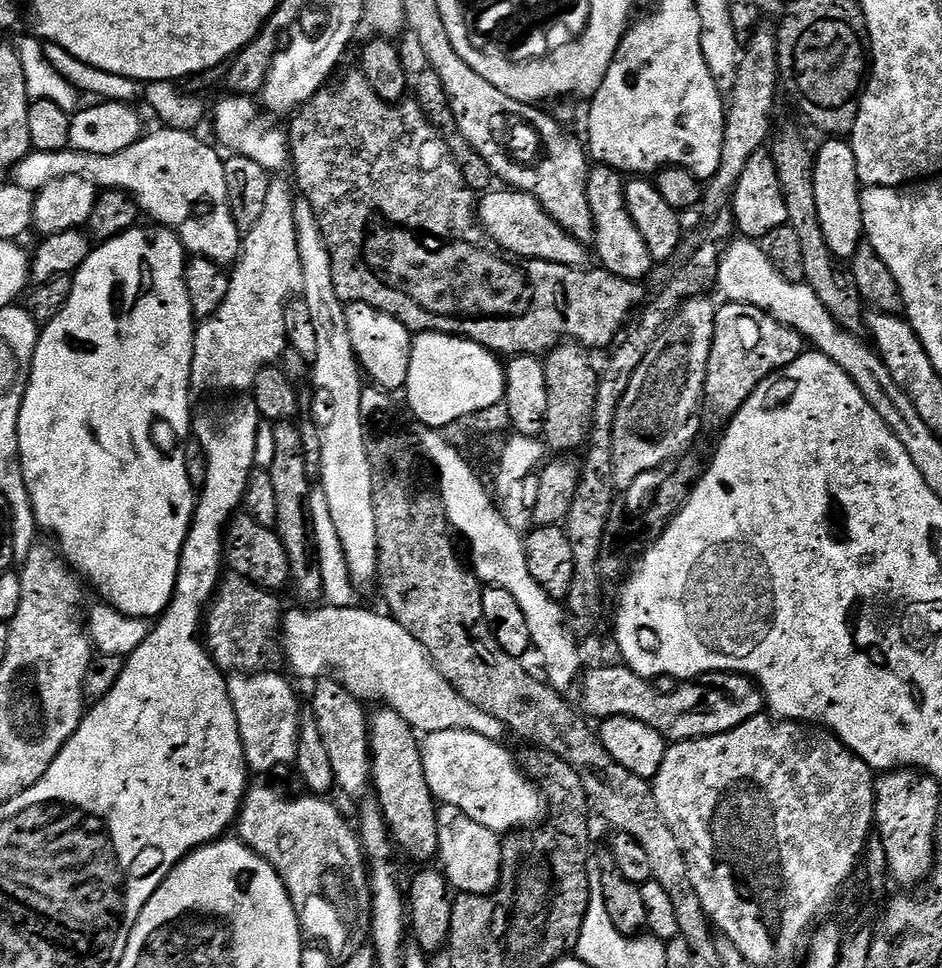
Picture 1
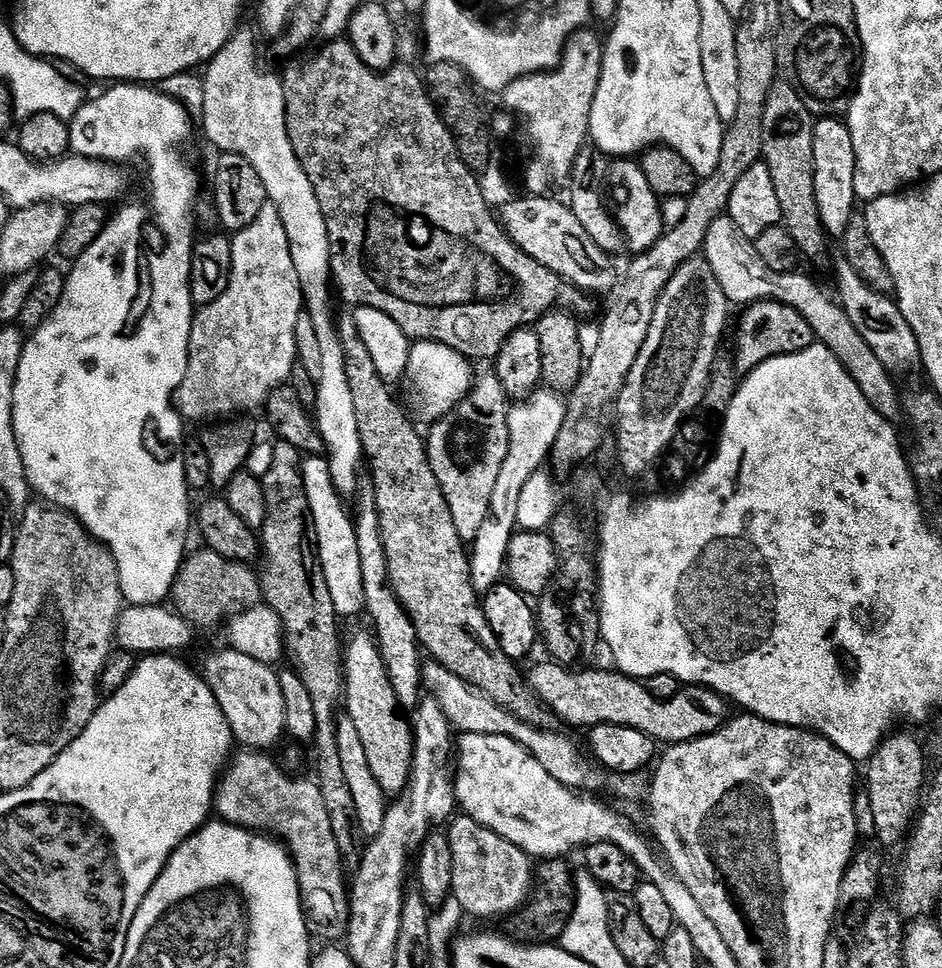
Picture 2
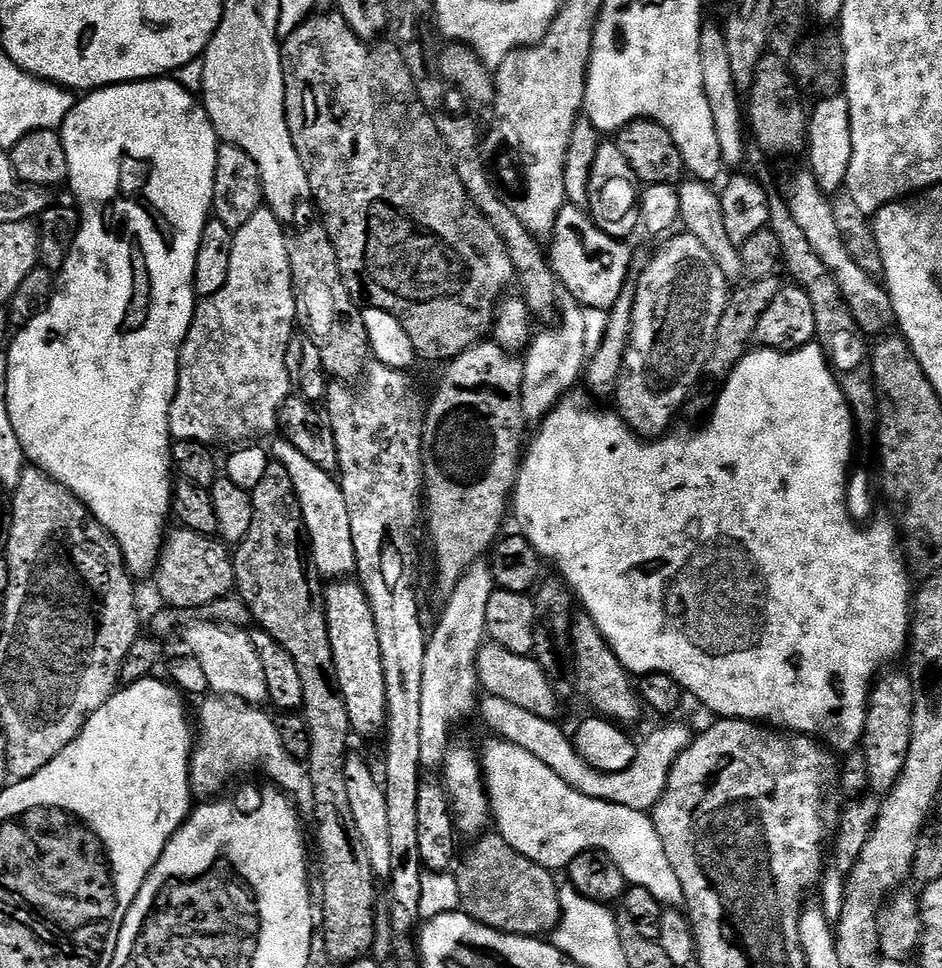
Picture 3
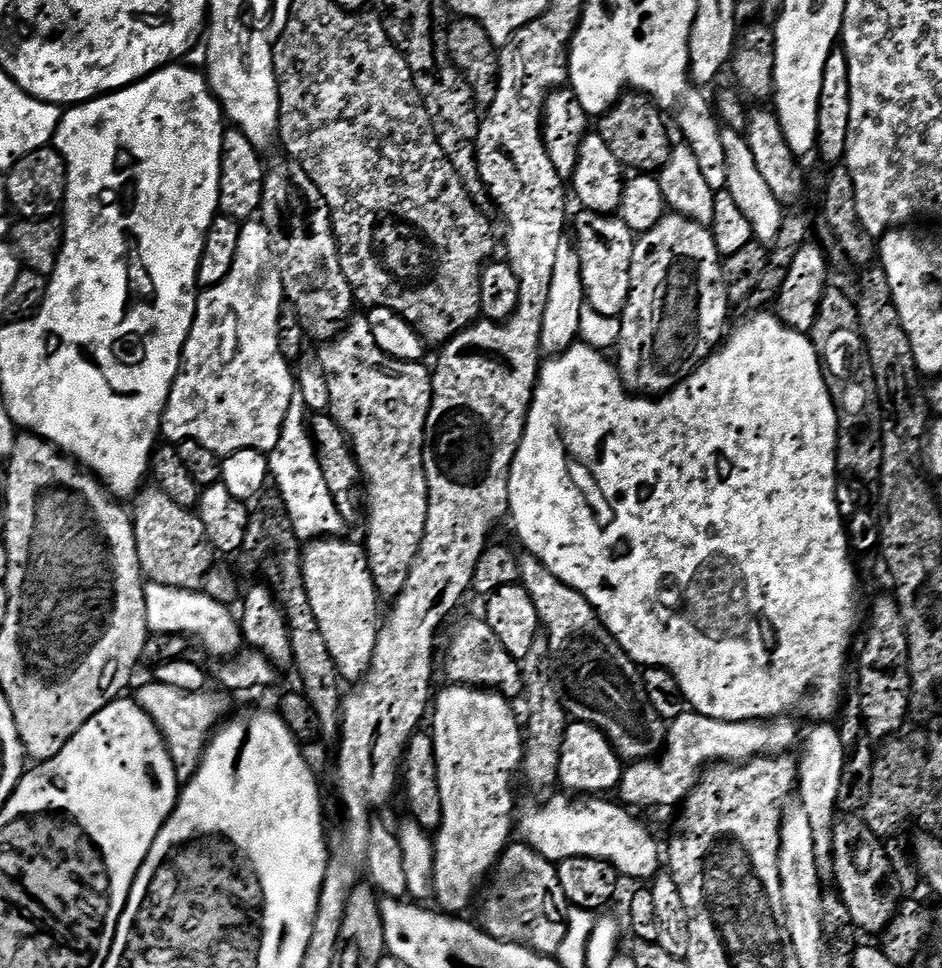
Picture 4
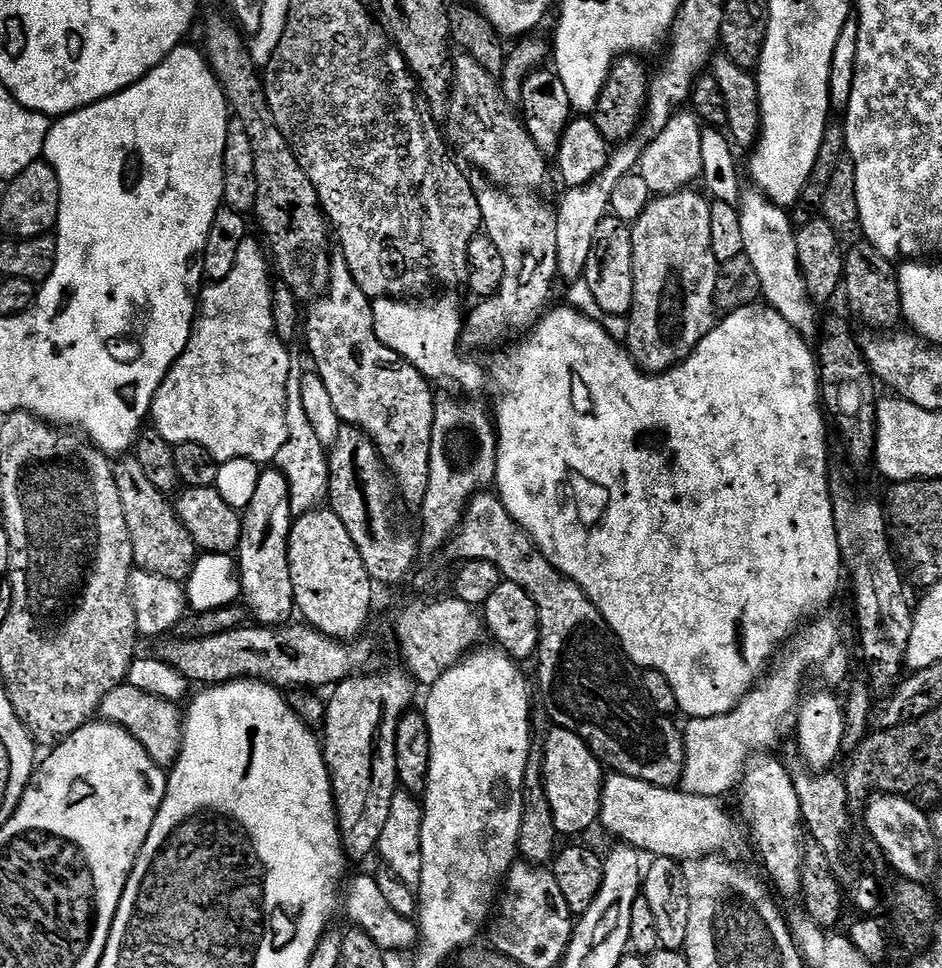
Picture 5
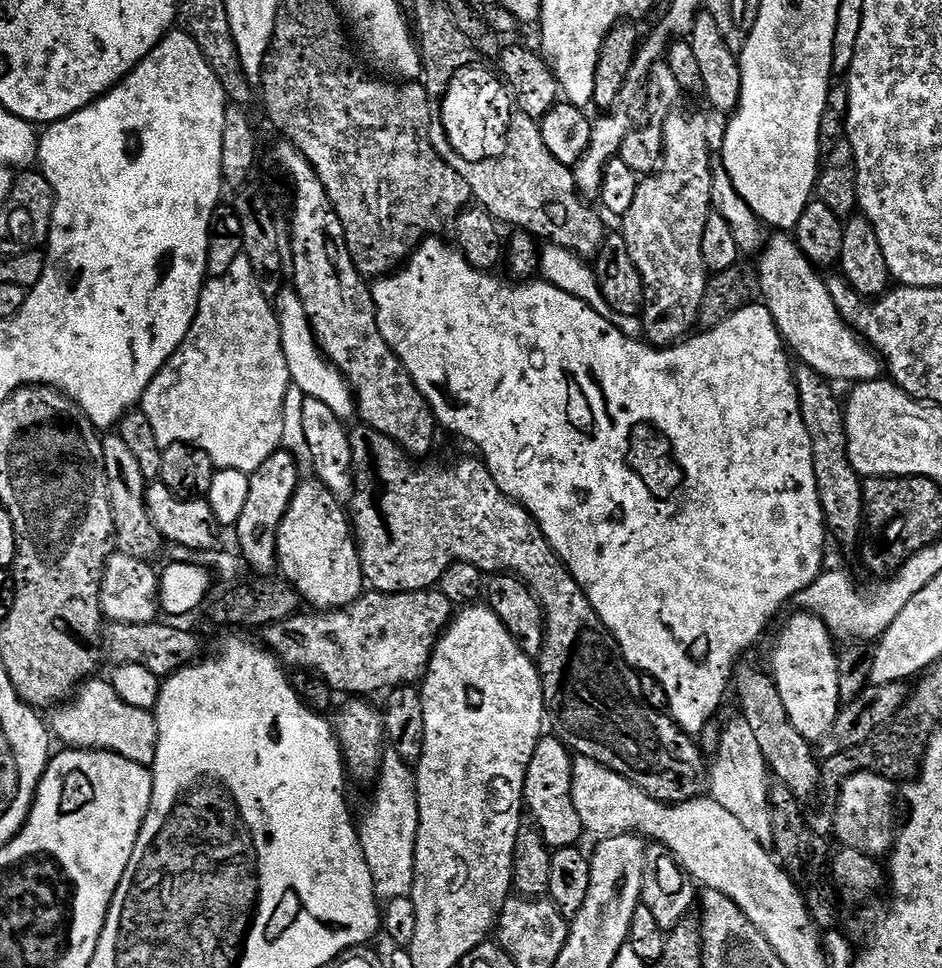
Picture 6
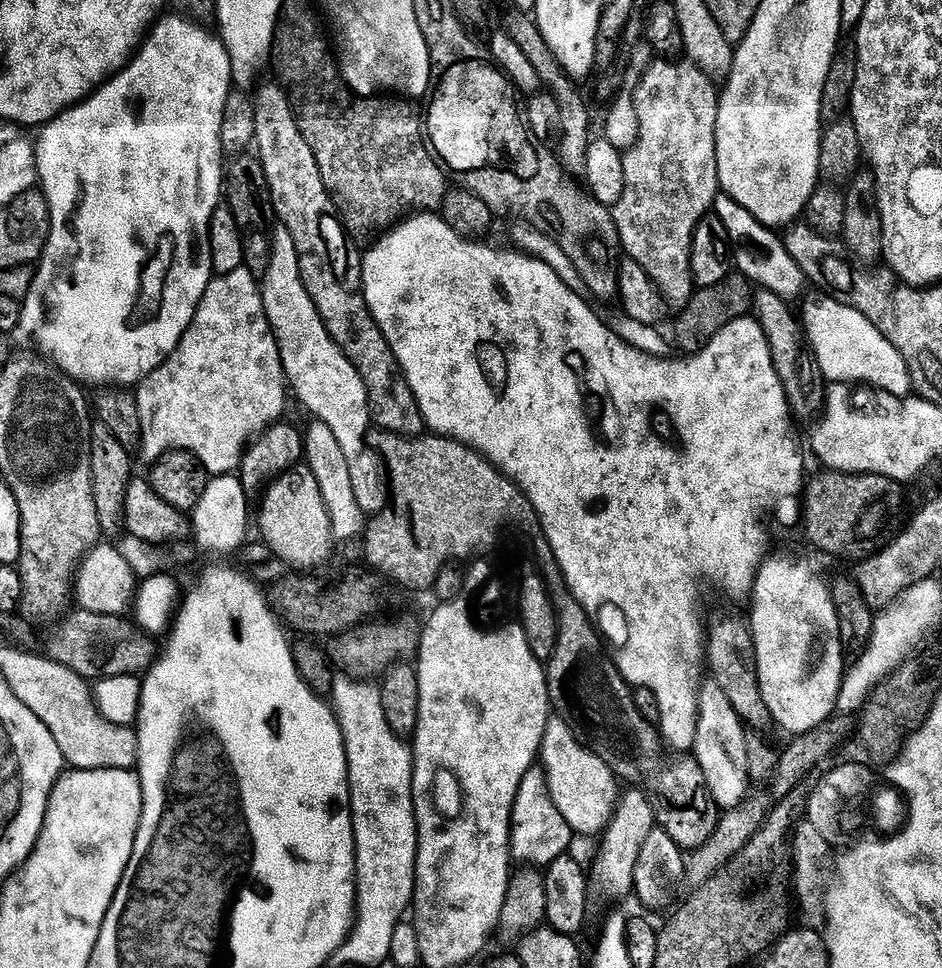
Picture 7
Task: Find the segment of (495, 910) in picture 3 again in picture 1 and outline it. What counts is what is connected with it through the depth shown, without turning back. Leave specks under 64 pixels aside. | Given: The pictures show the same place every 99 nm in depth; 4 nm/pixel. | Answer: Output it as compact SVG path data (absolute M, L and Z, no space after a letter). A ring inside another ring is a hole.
M440 804L436 809L438 826L438 862L449 885L457 893L487 896L500 886L500 870L504 866L502 840L497 833L474 822L470 814L462 814L458 806Z

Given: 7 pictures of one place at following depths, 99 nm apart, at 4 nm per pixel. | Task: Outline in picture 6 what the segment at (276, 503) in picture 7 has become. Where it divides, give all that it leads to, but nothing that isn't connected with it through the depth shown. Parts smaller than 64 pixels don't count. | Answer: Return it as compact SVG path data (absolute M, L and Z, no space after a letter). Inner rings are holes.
M317 479L301 481L277 533L277 565L283 579L318 612L350 607L366 588L359 545L347 511L330 489Z

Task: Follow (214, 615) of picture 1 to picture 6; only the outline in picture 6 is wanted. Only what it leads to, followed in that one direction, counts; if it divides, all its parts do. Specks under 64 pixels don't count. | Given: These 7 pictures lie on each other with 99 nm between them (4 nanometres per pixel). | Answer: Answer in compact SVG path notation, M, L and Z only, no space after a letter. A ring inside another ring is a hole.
M108 434L104 441L104 469L108 479L108 497L110 498L110 510L114 514L116 523L115 547L122 555L130 555L132 558L145 561L155 561L159 554L162 541L154 522L148 516L148 507L144 501L146 481L142 469L138 467L138 461L134 454L130 454L130 446L122 442L119 434Z

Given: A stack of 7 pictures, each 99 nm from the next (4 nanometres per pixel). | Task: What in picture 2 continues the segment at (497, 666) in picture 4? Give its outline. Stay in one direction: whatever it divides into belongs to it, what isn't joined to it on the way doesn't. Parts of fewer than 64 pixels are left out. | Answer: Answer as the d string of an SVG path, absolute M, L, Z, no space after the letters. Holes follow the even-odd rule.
M555 662L547 663L534 665L532 673L527 673L526 684L561 725L569 724L572 728L584 730L600 724L630 727L661 745L671 746L717 732L730 719L729 701L710 688L684 686L669 700L659 700L650 694L644 682L619 670L599 672L592 668L589 672L576 672L580 670Z

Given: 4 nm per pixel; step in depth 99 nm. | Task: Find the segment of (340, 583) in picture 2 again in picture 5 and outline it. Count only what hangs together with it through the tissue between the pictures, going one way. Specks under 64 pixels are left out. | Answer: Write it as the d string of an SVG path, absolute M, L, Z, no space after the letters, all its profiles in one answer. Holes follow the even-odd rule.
M294 360L290 366L290 374L287 375L287 440L282 444L274 461L275 467L281 470L287 478L291 510L296 516L315 509L322 501L325 501L329 488L328 450L318 439L302 403L301 387L304 374L305 369L300 368L299 361Z

